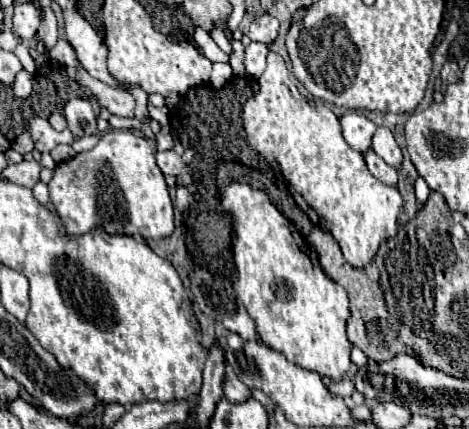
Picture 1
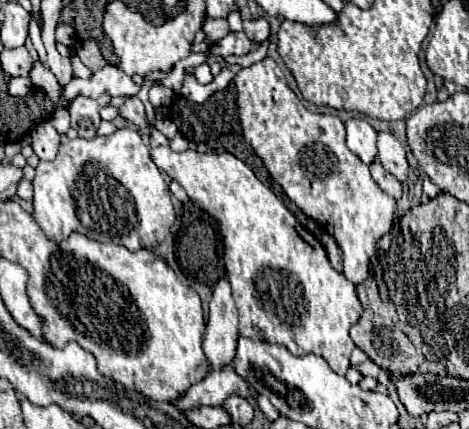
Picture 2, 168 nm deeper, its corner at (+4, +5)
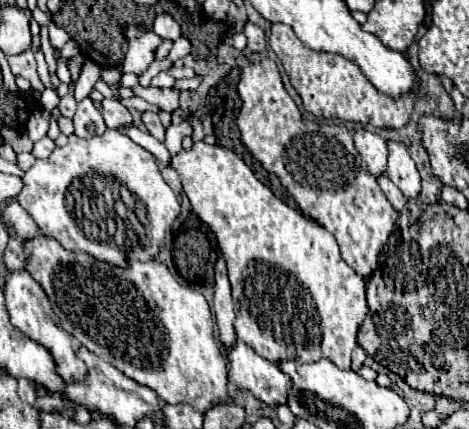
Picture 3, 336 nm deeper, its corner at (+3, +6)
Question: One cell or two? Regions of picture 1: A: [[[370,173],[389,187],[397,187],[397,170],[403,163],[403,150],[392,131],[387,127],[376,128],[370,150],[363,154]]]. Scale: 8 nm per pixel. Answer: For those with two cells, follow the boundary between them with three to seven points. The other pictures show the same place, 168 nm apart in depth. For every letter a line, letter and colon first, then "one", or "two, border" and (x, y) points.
A: two, border (370, 148), (383, 159), (396, 170)

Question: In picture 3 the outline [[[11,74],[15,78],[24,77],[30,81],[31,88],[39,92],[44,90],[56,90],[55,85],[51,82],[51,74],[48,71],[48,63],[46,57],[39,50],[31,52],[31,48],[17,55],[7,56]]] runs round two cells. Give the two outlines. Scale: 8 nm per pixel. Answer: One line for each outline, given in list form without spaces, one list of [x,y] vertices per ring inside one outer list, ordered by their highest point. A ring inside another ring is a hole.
[[[31,48],[17,55],[7,56],[7,61],[9,62],[11,74],[13,74],[15,78],[18,76],[24,77],[30,81],[33,90],[44,92],[45,87],[43,83],[41,83],[41,79],[39,79],[37,62],[34,53],[31,52]]]
[[[39,50],[34,53],[35,60],[37,62],[37,72],[39,75],[39,79],[41,79],[41,83],[43,83],[45,90],[56,90],[55,85],[51,82],[51,74],[48,71],[48,63],[46,63],[46,57]]]

